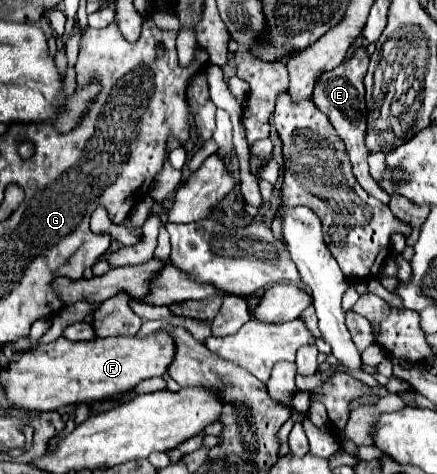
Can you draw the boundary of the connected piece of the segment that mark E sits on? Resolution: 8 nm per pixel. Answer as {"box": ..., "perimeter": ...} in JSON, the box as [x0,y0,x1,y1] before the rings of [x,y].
{"box":[312,45,390,203],"perimeter":[[[360,45],[358,49],[354,49],[354,53],[352,53],[350,59],[346,59],[344,63],[340,63],[338,67],[334,67],[332,71],[322,73],[316,79],[316,87],[314,87],[314,93],[312,93],[312,101],[314,101],[314,105],[322,113],[328,115],[328,119],[334,125],[336,133],[346,143],[346,151],[348,151],[350,161],[352,161],[352,171],[354,171],[358,183],[362,183],[362,187],[370,195],[374,195],[382,203],[388,203],[390,201],[390,195],[386,195],[386,191],[368,173],[368,161],[366,161],[368,151],[366,151],[366,147],[362,143],[364,133],[366,133],[366,105],[364,105],[364,83],[362,83],[362,79],[366,75],[368,63],[370,63],[370,57],[366,53],[366,47]]]}

